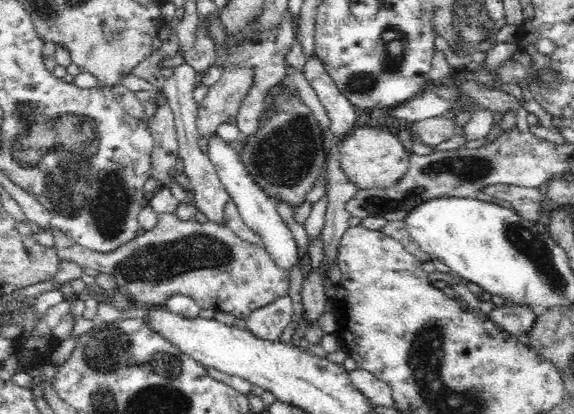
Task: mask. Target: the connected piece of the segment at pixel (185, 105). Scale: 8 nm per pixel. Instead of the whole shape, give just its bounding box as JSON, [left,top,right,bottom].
[162,62,230,224]

